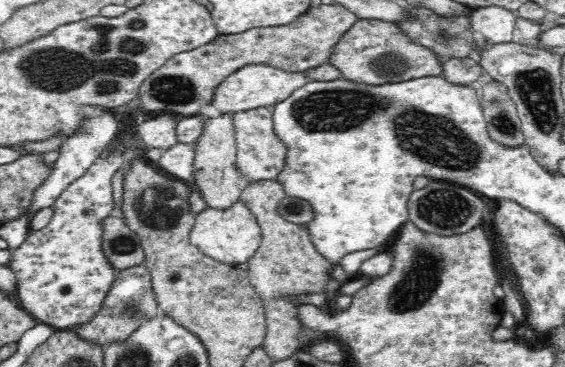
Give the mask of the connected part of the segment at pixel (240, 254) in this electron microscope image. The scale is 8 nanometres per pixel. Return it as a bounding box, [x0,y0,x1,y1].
[190,201,262,265]

